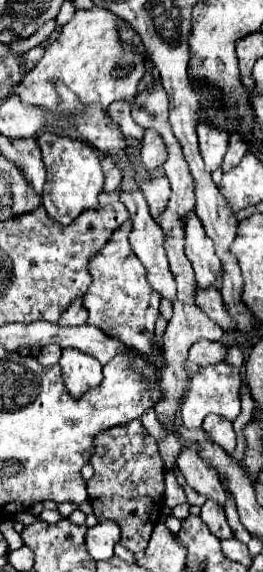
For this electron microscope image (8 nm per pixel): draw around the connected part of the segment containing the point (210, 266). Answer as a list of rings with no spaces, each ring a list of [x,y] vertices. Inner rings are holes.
[[[190,211],[182,217],[182,223],[186,235],[186,257],[194,267],[196,283],[202,287],[216,285],[218,277],[222,275],[222,267],[214,253],[214,243],[210,237],[206,237],[202,221],[198,221],[198,215]]]

